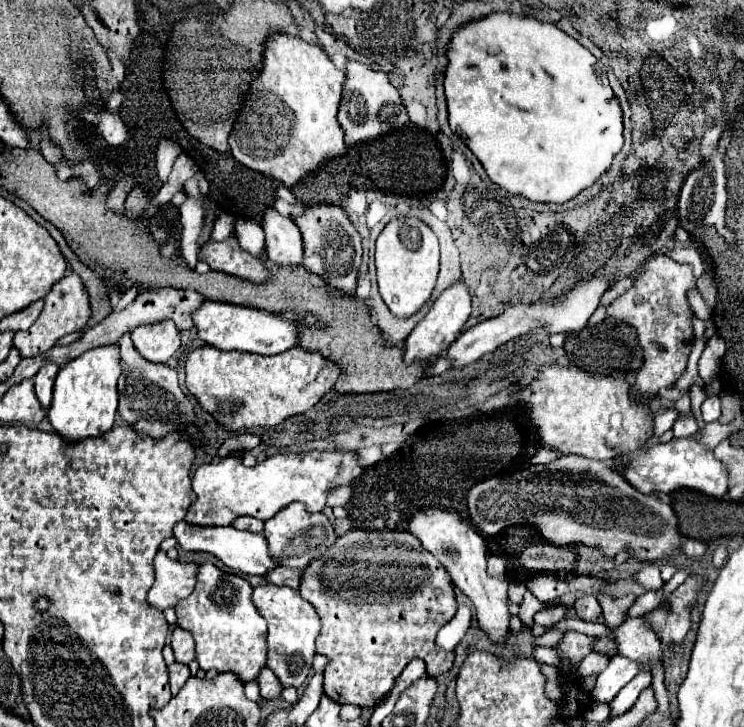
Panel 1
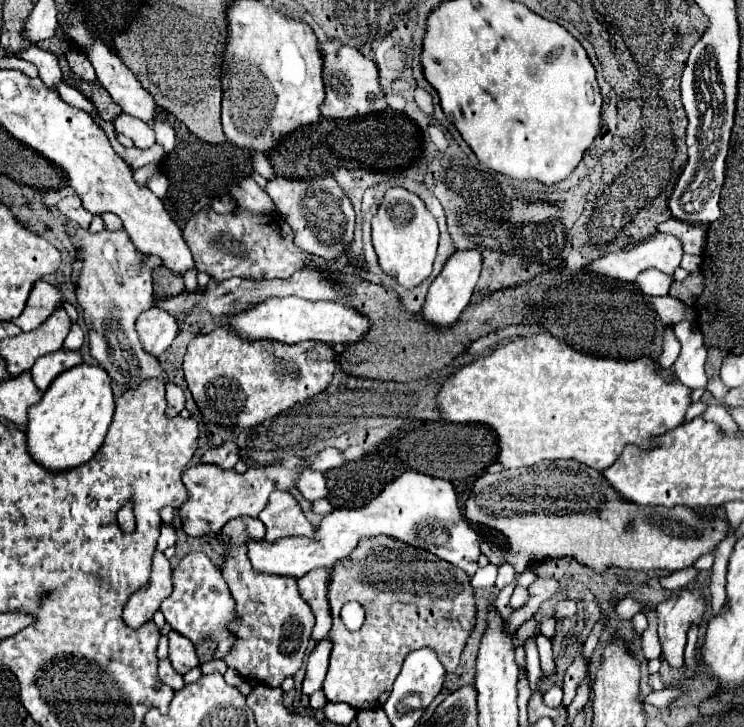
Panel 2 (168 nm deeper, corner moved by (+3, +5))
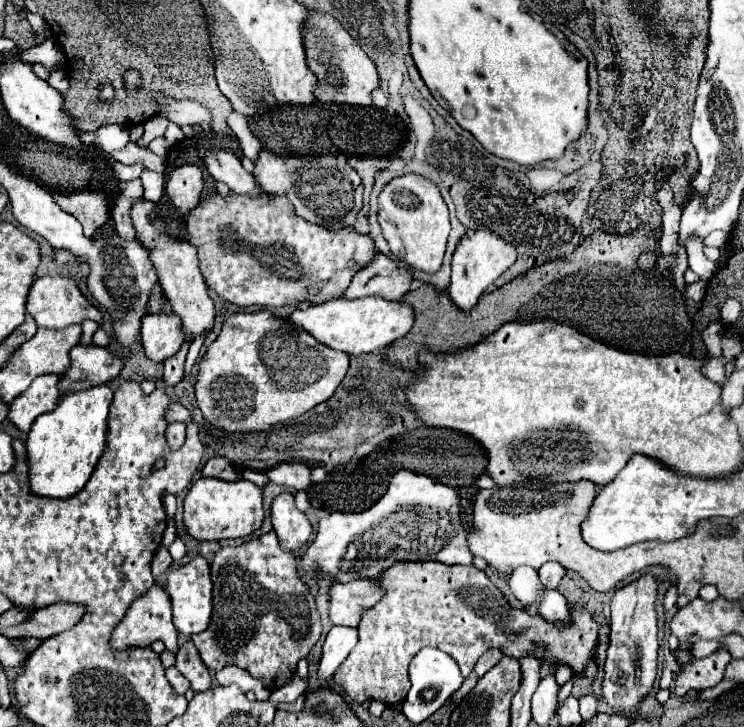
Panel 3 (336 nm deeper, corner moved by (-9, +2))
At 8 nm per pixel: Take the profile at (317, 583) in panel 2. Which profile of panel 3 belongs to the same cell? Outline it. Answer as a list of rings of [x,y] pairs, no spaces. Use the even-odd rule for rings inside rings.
[[[356,579],[350,583],[334,583],[328,589],[330,595],[330,621],[332,625],[356,627],[362,609],[380,601],[382,591],[372,579]]]

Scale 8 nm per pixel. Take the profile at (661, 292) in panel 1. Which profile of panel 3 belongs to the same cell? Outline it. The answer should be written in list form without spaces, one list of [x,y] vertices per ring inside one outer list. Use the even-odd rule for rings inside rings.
[[[709,357],[705,360],[705,364],[701,370],[703,375],[706,375],[710,381],[724,385],[726,383],[726,373],[724,373],[724,365],[722,361],[716,357]]]

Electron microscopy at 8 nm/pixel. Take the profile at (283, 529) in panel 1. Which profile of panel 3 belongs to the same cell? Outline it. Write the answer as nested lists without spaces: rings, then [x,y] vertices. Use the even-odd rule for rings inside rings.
[[[280,493],[272,501],[272,527],[284,551],[296,553],[312,535],[312,523],[306,513],[296,509],[292,493]]]

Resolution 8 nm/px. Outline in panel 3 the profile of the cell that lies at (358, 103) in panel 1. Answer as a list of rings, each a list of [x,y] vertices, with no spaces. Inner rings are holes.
[[[310,11],[304,35],[308,37],[308,67],[318,77],[316,99],[340,101],[346,105],[372,105],[372,91],[378,89],[380,77],[374,61],[360,49],[348,31],[330,15]]]

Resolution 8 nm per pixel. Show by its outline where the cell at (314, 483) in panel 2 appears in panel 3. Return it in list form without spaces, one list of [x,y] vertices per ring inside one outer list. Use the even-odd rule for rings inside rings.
[[[280,463],[266,471],[272,483],[294,487],[296,491],[308,491],[312,487],[310,469],[304,463]]]

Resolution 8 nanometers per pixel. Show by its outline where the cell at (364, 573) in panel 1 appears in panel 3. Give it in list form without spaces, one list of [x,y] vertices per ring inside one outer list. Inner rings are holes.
[[[396,561],[388,569],[380,573],[376,579],[380,589],[384,591],[384,599],[380,599],[374,607],[366,609],[358,623],[358,645],[348,655],[348,659],[336,669],[334,683],[344,691],[346,699],[352,703],[366,703],[366,701],[382,701],[390,707],[396,707],[404,701],[408,693],[408,665],[420,647],[432,645],[448,655],[452,655],[462,671],[464,677],[472,671],[478,657],[490,649],[500,647],[510,657],[524,657],[528,651],[536,651],[540,647],[540,659],[550,663],[568,663],[574,673],[580,673],[588,661],[594,657],[598,627],[590,613],[582,607],[572,607],[572,627],[552,627],[540,615],[528,615],[526,611],[512,609],[502,593],[488,581],[486,573],[476,567],[464,565],[446,565],[440,561]]]

